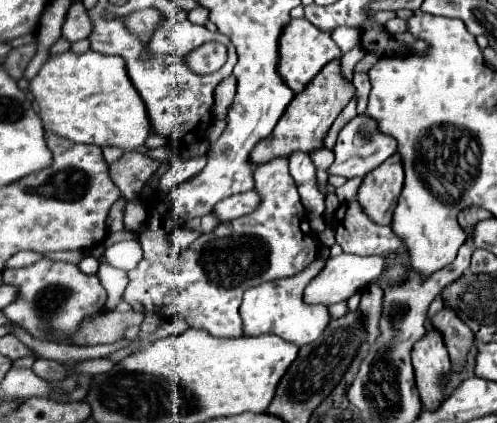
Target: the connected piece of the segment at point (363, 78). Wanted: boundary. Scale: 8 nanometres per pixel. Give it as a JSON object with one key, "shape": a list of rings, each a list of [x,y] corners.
{"shape":[[[355,73],[353,81],[355,81],[355,89],[357,89],[357,113],[359,113],[359,111],[367,109],[371,83],[369,83],[369,75],[367,73]]]}

